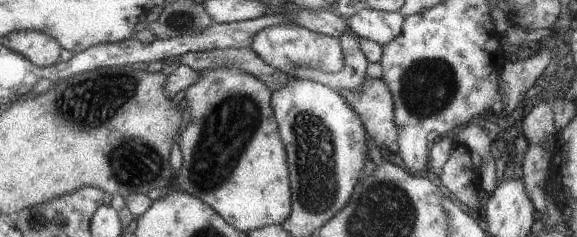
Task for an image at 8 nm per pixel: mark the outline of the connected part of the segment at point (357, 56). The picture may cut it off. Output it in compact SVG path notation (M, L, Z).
M346 30L340 36L340 44L344 54L345 65L337 73L327 73L311 68L296 68L287 74L296 79L310 79L323 85L340 90L360 90L366 80L366 68L370 63L360 48L360 42L356 40L356 34L352 30Z

